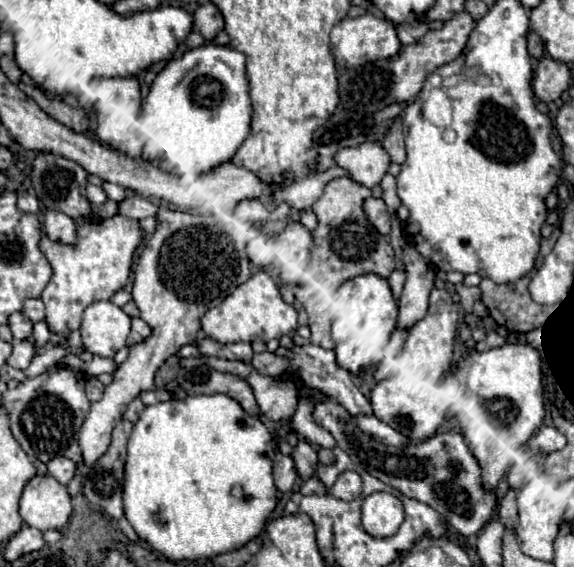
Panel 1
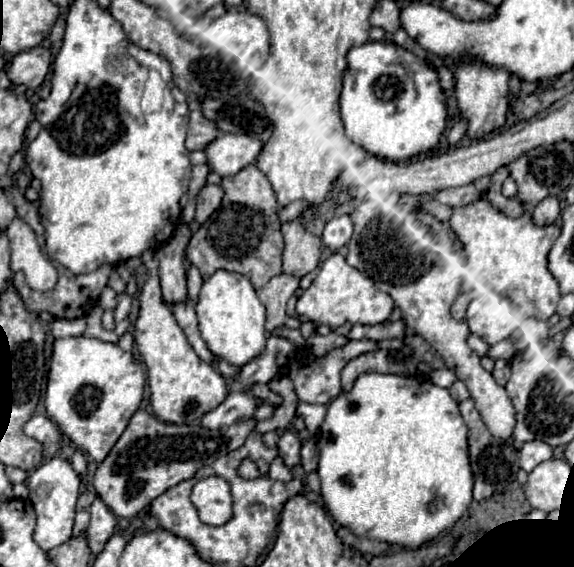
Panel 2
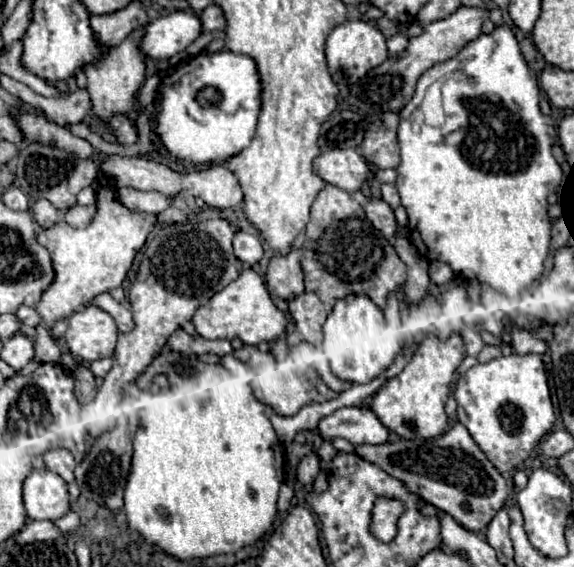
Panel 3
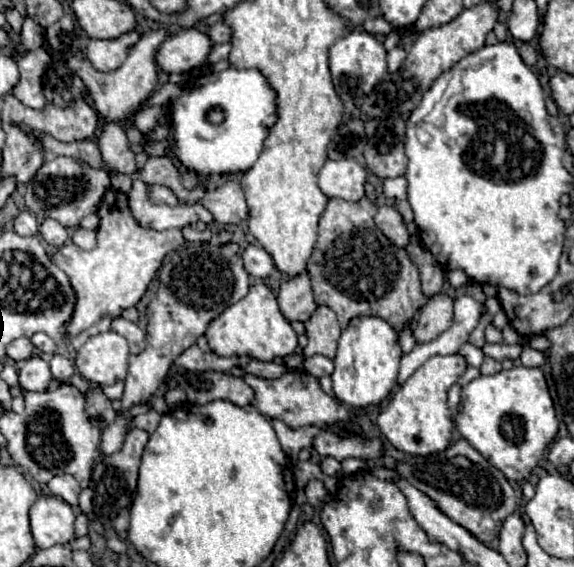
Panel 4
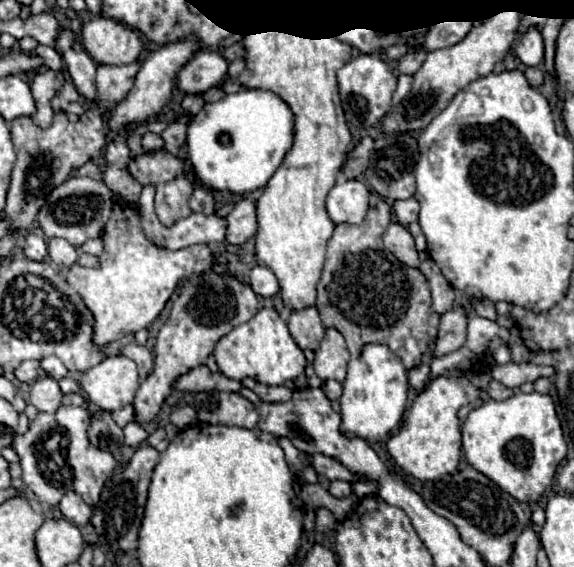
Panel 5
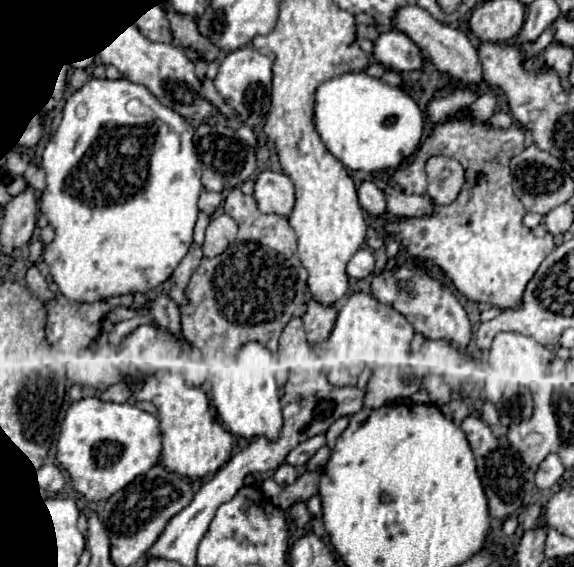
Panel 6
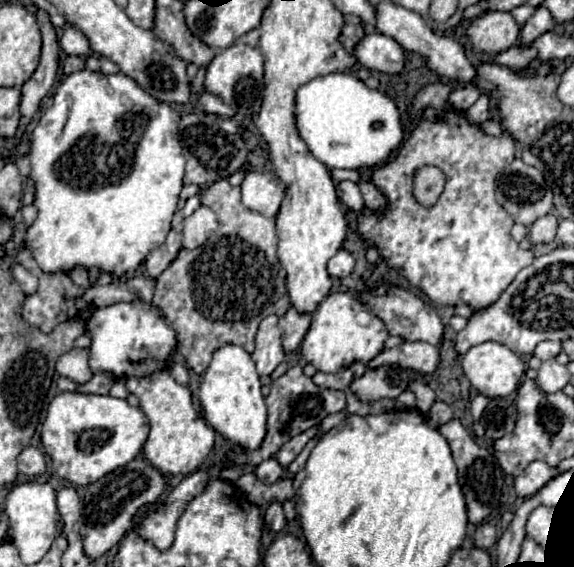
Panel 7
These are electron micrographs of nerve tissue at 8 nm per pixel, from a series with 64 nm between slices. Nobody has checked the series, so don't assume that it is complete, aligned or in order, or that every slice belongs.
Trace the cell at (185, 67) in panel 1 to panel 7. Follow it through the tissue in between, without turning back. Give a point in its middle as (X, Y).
(346, 125)

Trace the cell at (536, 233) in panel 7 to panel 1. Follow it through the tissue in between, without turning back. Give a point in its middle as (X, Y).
(60, 228)

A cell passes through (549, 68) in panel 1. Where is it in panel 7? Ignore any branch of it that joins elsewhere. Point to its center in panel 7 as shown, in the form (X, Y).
(2, 103)

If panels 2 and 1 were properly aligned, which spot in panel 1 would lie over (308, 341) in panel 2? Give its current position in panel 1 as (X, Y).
(287, 358)

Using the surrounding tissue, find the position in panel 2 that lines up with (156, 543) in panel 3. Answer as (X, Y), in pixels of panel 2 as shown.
(442, 532)

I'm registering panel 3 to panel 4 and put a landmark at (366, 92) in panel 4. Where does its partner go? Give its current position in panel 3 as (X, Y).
(361, 81)

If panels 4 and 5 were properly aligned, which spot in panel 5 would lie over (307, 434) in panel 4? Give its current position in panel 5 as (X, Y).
(316, 456)

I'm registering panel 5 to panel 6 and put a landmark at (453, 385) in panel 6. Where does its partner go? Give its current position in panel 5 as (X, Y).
(164, 412)

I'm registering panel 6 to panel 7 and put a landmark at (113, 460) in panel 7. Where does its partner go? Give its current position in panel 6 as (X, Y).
(132, 472)

